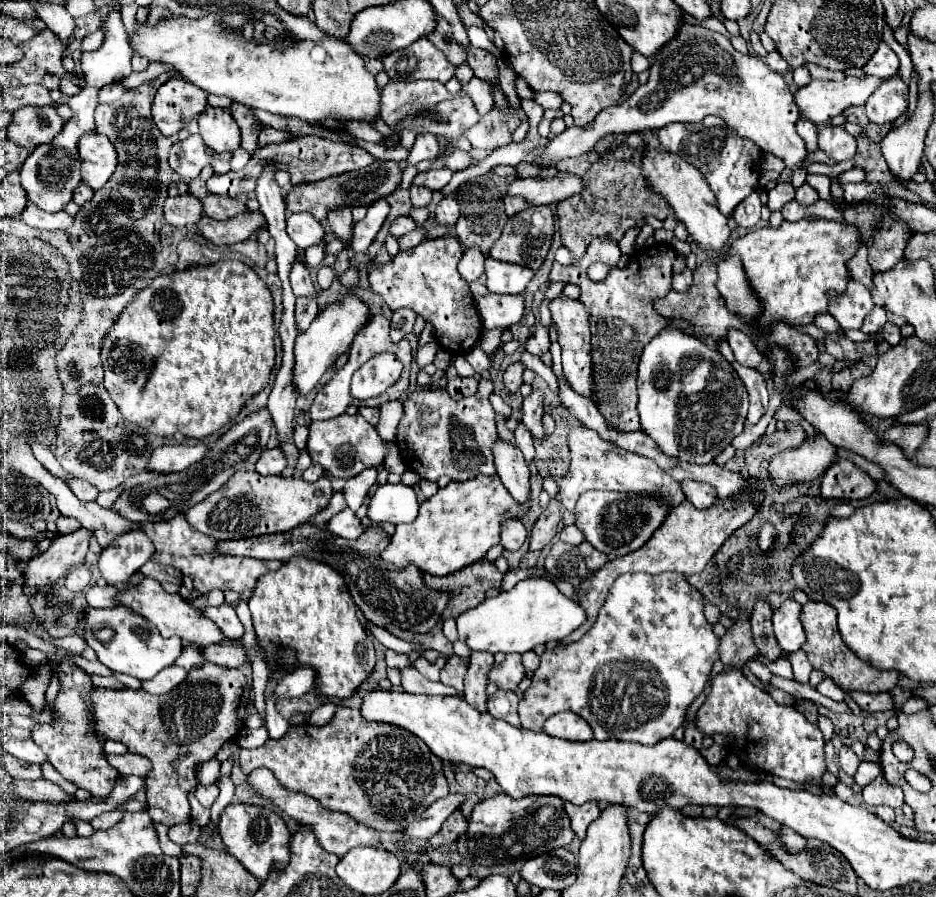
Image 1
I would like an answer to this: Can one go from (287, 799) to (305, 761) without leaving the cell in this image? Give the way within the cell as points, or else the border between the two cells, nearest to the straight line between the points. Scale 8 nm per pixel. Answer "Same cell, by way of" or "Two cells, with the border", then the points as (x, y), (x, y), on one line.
Two cells, with the border (259, 768), (268, 768), (277, 777), (277, 780), (281, 781), (281, 784), (295, 792), (302, 792), (314, 798), (327, 808)

